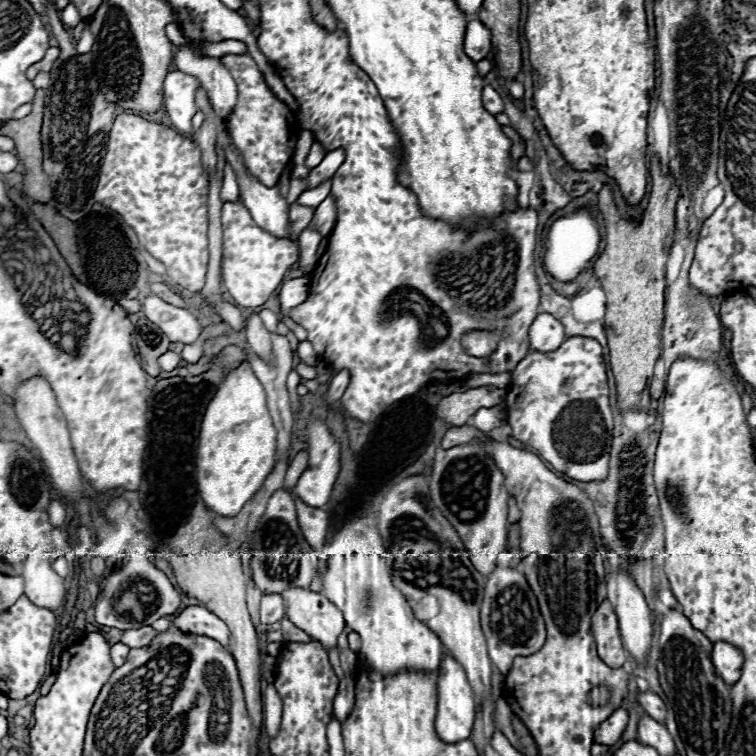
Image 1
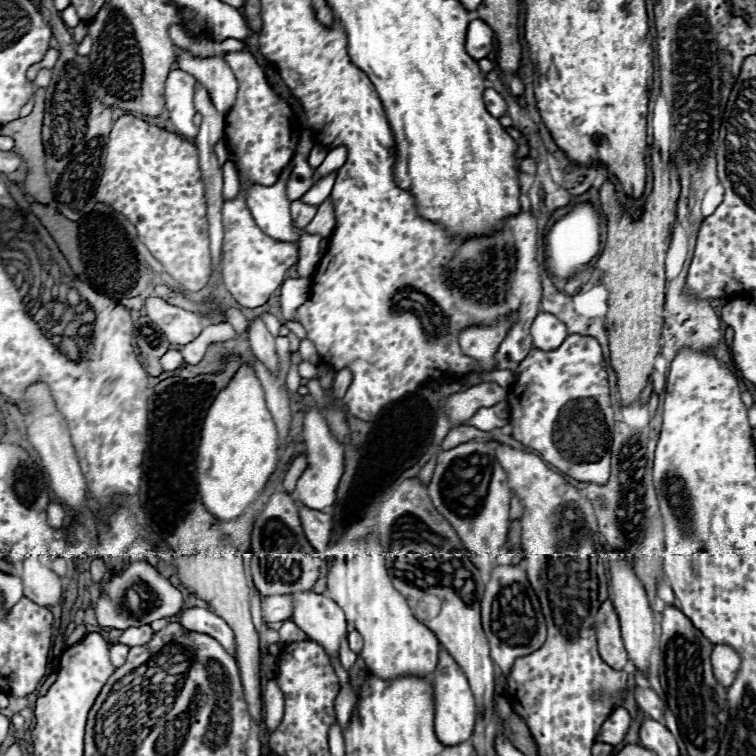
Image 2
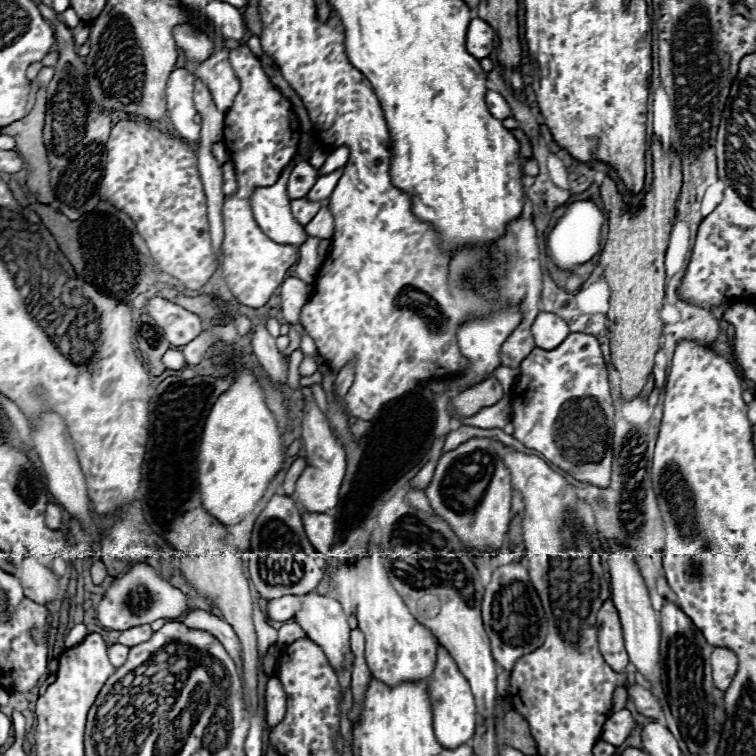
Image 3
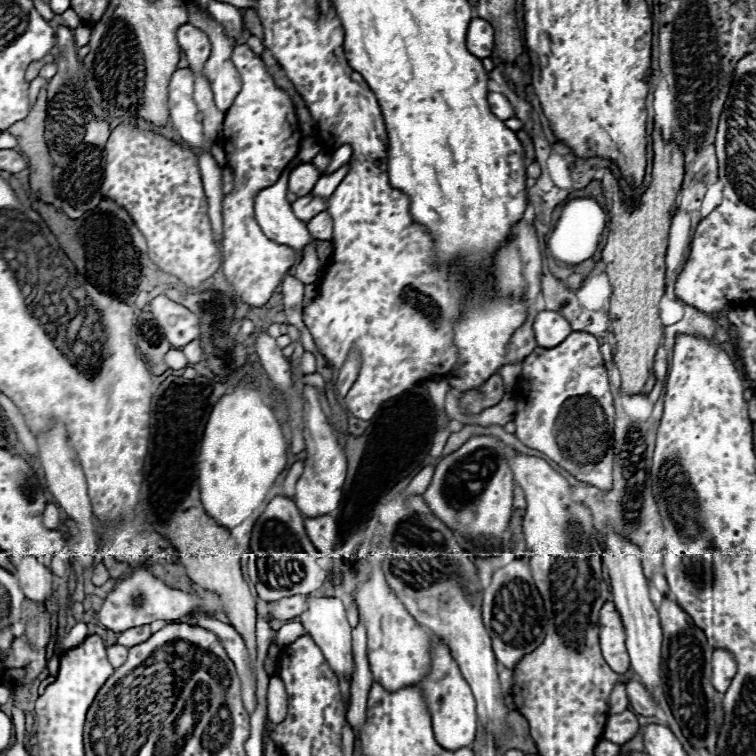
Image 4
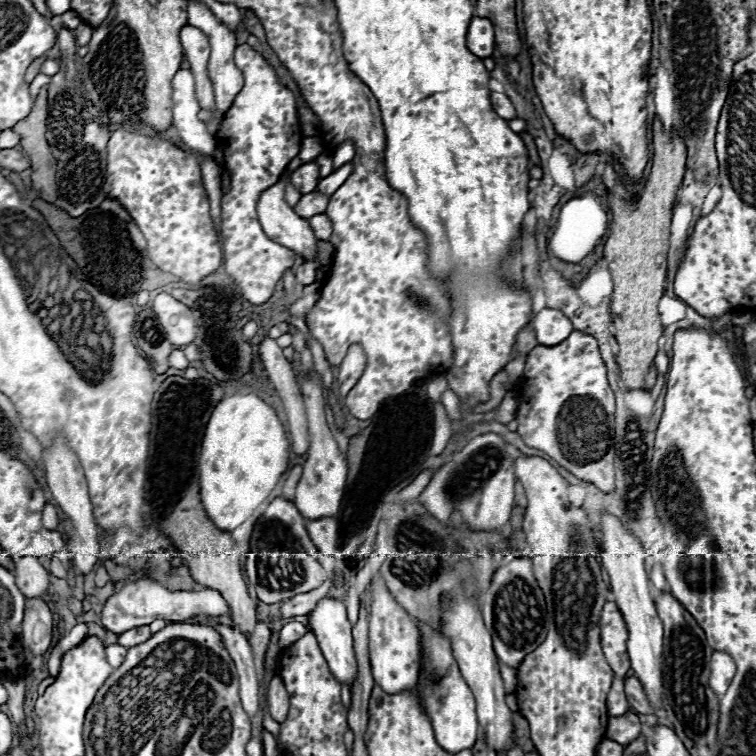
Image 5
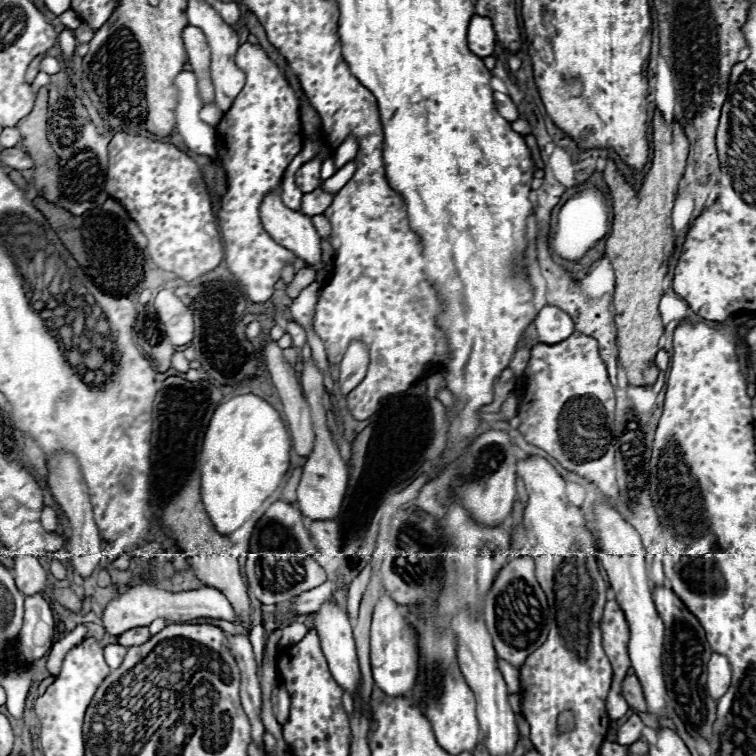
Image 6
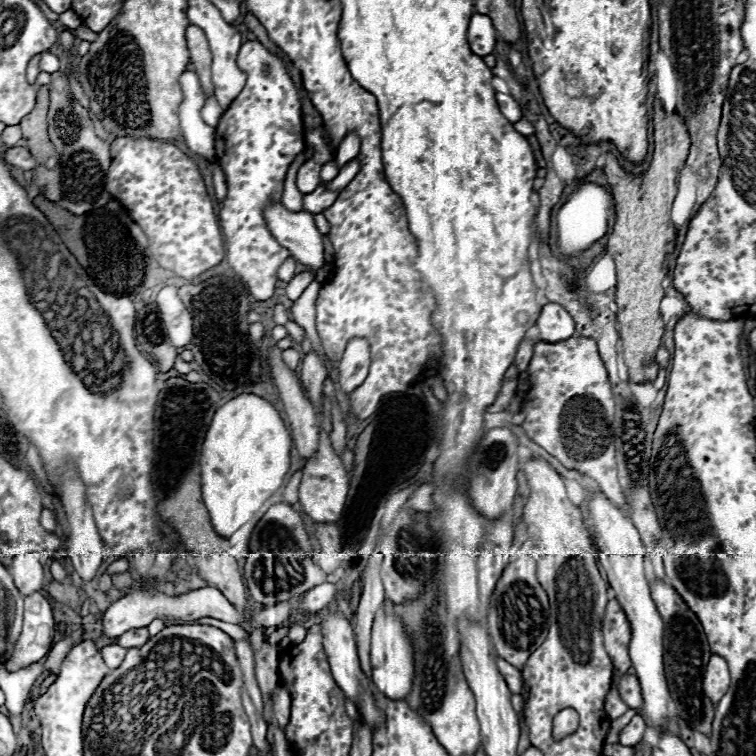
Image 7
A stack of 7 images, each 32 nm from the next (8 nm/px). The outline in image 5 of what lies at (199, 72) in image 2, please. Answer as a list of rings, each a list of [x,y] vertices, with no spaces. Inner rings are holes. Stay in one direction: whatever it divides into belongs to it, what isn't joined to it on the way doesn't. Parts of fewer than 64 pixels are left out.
[[[214,16],[214,52],[208,60],[208,76],[216,94],[216,108],[226,112],[236,94],[242,90],[244,78],[240,70],[232,62],[232,54],[236,48],[236,36]]]

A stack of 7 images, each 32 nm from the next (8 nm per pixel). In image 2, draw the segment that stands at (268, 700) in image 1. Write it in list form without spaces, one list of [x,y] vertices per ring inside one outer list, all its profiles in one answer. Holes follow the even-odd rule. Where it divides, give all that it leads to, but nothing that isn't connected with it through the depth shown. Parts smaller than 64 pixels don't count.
[[[270,680],[264,688],[262,694],[264,700],[264,722],[266,722],[266,730],[272,734],[280,722],[282,722],[282,714],[284,714],[284,696],[276,686],[276,680]]]

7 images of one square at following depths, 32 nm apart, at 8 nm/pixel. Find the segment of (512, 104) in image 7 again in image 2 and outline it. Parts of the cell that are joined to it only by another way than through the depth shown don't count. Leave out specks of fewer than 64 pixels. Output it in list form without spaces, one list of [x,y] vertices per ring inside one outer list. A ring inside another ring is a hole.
[[[492,88],[484,90],[484,104],[486,104],[488,112],[492,116],[496,116],[496,118],[500,118],[500,116],[506,114],[506,102],[504,102],[504,98],[496,90],[492,90]]]

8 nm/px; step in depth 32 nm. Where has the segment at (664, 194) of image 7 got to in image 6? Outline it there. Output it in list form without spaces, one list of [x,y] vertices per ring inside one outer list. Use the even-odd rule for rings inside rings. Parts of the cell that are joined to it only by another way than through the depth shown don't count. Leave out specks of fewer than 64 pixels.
[[[656,112],[653,117],[653,158],[652,168],[646,174],[644,182],[640,188],[634,188],[632,184],[626,182],[626,178],[618,172],[616,164],[612,160],[606,162],[606,170],[604,170],[604,180],[610,188],[610,202],[612,202],[612,210],[614,210],[614,222],[612,222],[612,234],[606,240],[606,258],[612,264],[614,270],[614,282],[616,282],[616,290],[614,290],[614,320],[616,320],[616,338],[618,338],[618,346],[620,346],[620,364],[626,372],[626,382],[630,386],[644,386],[644,372],[650,368],[650,362],[654,362],[654,356],[658,352],[658,340],[664,334],[664,324],[660,320],[660,312],[658,312],[658,302],[664,294],[664,286],[662,280],[668,272],[668,258],[672,252],[672,206],[676,200],[676,190],[678,190],[678,182],[684,174],[684,166],[686,166],[686,156],[688,156],[688,140],[682,132],[682,128],[678,124],[666,124],[662,120],[662,116]]]

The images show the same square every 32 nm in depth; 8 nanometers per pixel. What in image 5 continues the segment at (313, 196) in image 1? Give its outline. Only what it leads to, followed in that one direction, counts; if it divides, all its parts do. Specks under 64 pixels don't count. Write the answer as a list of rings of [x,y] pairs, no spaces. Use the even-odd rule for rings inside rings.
[[[344,164],[344,166],[340,166],[338,170],[334,170],[328,178],[320,178],[320,182],[318,182],[318,186],[316,186],[316,192],[320,192],[320,194],[334,194],[340,186],[342,186],[342,182],[350,176],[350,172],[352,172],[352,164]]]

